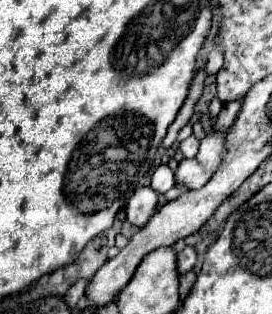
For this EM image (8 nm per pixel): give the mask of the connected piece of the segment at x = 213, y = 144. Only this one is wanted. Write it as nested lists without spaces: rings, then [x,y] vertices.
[[[207,134],[201,140],[199,154],[191,160],[183,158],[175,170],[175,186],[183,186],[187,190],[195,190],[205,186],[211,174],[217,170],[223,156],[223,138],[225,134]]]

